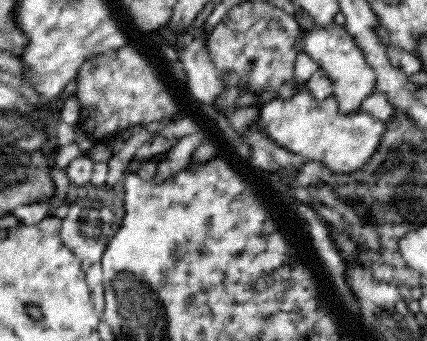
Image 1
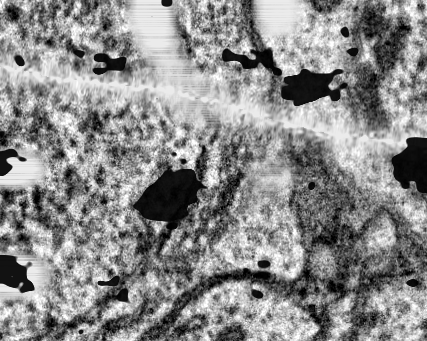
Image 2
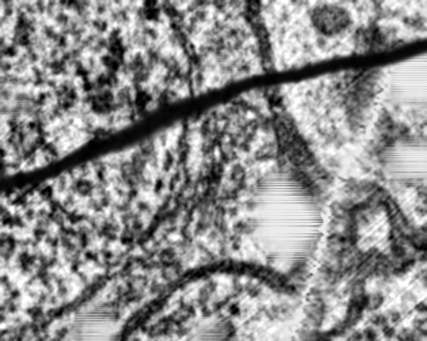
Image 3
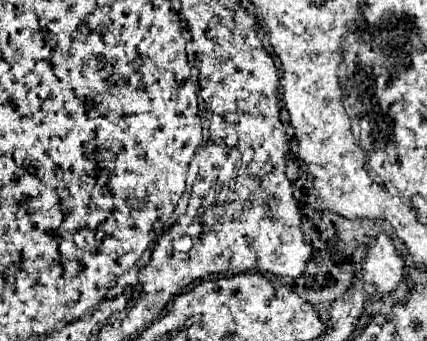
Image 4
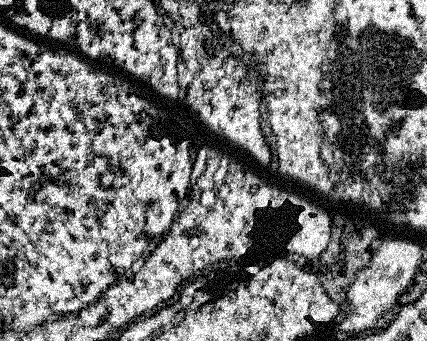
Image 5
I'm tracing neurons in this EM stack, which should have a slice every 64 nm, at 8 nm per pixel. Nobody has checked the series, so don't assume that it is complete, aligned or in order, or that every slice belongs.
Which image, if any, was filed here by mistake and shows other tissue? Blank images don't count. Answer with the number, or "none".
1

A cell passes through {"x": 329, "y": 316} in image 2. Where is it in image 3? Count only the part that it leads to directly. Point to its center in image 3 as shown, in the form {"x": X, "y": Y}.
{"x": 337, "y": 308}

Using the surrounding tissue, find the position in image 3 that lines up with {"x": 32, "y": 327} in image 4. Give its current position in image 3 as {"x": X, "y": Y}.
{"x": 23, "y": 316}

